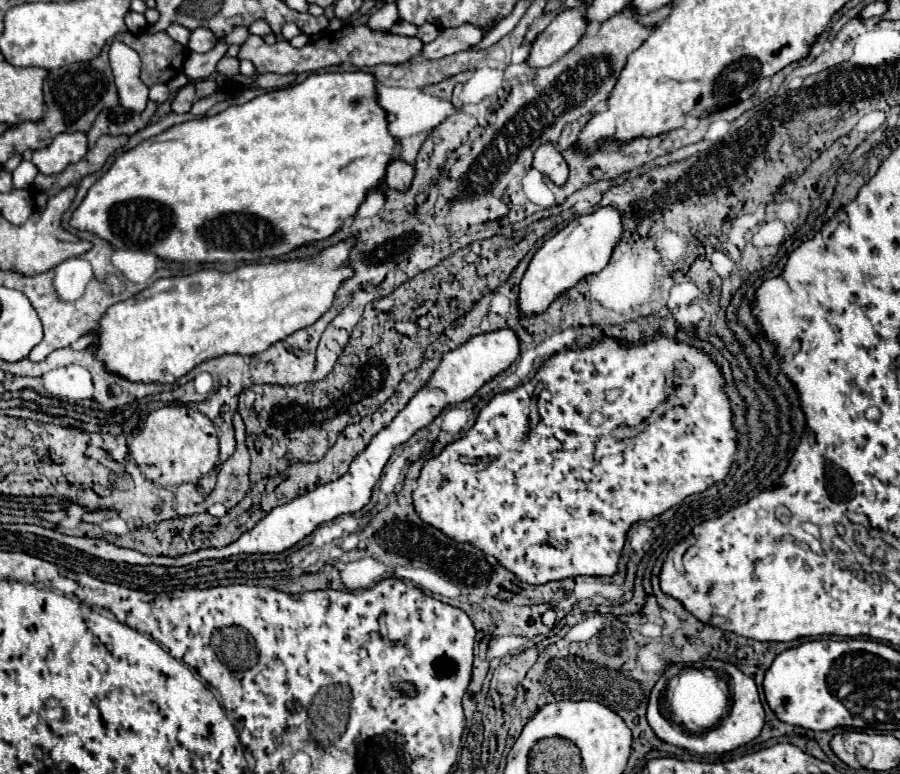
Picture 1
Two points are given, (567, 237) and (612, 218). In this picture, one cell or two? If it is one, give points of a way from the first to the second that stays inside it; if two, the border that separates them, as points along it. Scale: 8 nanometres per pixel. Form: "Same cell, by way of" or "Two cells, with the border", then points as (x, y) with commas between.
Same cell, by way of (579, 247)

